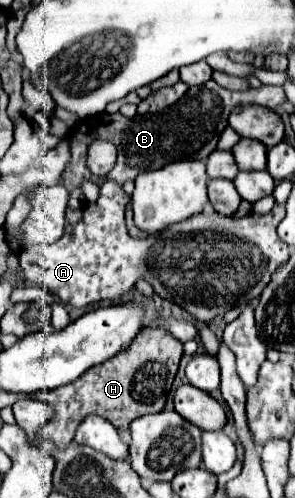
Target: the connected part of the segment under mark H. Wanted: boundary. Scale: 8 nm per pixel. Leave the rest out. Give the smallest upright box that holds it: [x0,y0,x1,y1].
[29,329,183,449]

